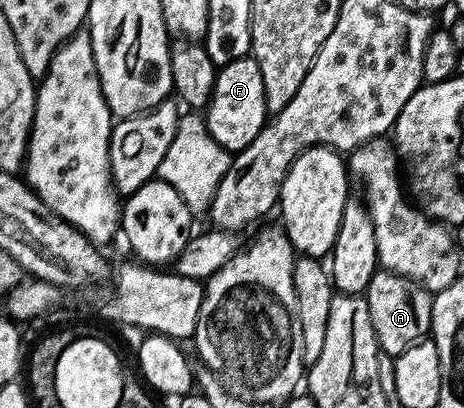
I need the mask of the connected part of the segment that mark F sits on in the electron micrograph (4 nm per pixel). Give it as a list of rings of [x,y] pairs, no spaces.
[[[252,57],[236,59],[218,70],[215,89],[209,98],[209,106],[204,108],[203,118],[211,138],[230,153],[247,149],[247,145],[251,145],[251,141],[259,137],[267,122],[267,112],[263,73],[259,73],[259,65]]]

